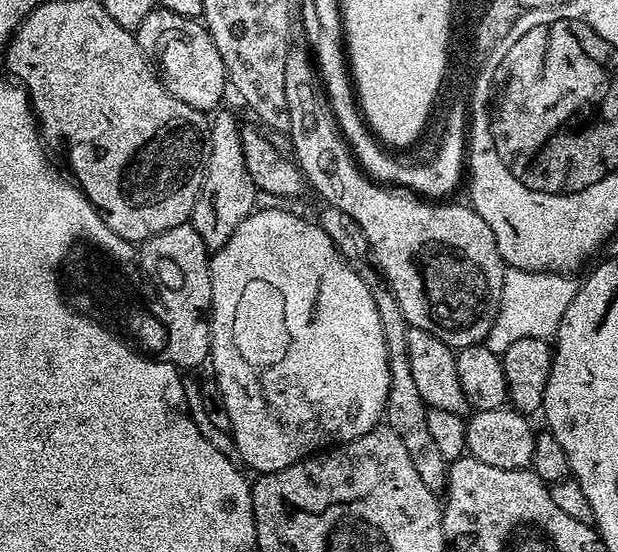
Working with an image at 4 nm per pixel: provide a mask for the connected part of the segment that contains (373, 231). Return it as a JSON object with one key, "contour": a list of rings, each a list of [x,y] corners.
{"contour":[[[294,24],[291,28],[291,36],[289,37],[292,46],[287,56],[285,90],[287,91],[287,116],[291,116],[291,124],[287,131],[287,137],[289,137],[290,144],[293,145],[293,150],[291,149],[292,157],[295,159],[297,165],[301,167],[301,173],[305,175],[306,183],[308,183],[310,187],[314,186],[314,188],[329,201],[326,203],[328,203],[332,209],[343,212],[347,216],[351,216],[351,220],[355,220],[355,224],[359,224],[359,228],[363,228],[365,239],[369,242],[369,254],[371,255],[372,261],[375,263],[385,285],[389,287],[390,292],[395,296],[395,300],[399,304],[399,308],[410,326],[419,328],[423,332],[431,332],[431,336],[443,340],[443,344],[454,348],[476,346],[484,343],[485,338],[491,332],[491,324],[499,312],[501,293],[503,292],[503,276],[507,269],[504,260],[499,256],[499,248],[495,244],[495,236],[491,232],[491,228],[487,228],[487,220],[483,220],[483,216],[476,214],[472,205],[464,204],[465,206],[452,206],[452,201],[449,200],[441,200],[438,202],[426,200],[423,197],[414,196],[409,192],[402,192],[400,189],[390,188],[385,184],[378,184],[369,177],[366,177],[354,161],[353,154],[349,150],[349,145],[345,142],[345,138],[341,134],[340,126],[336,122],[335,116],[332,114],[331,104],[328,102],[328,96],[322,86],[321,79],[318,77],[314,59],[307,49],[306,43],[302,41],[304,38],[305,30],[303,27],[299,24]]]}

